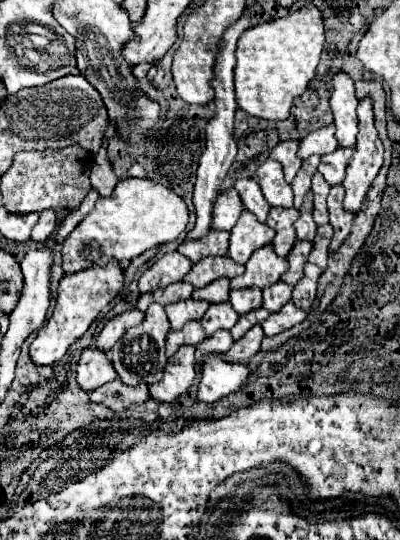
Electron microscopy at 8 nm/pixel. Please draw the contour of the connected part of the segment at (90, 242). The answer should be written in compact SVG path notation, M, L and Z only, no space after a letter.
M148 178L120 180L108 198L98 198L94 210L76 226L62 244L62 268L66 274L90 266L106 266L110 258L132 260L142 252L176 240L188 224L184 200L170 188Z

